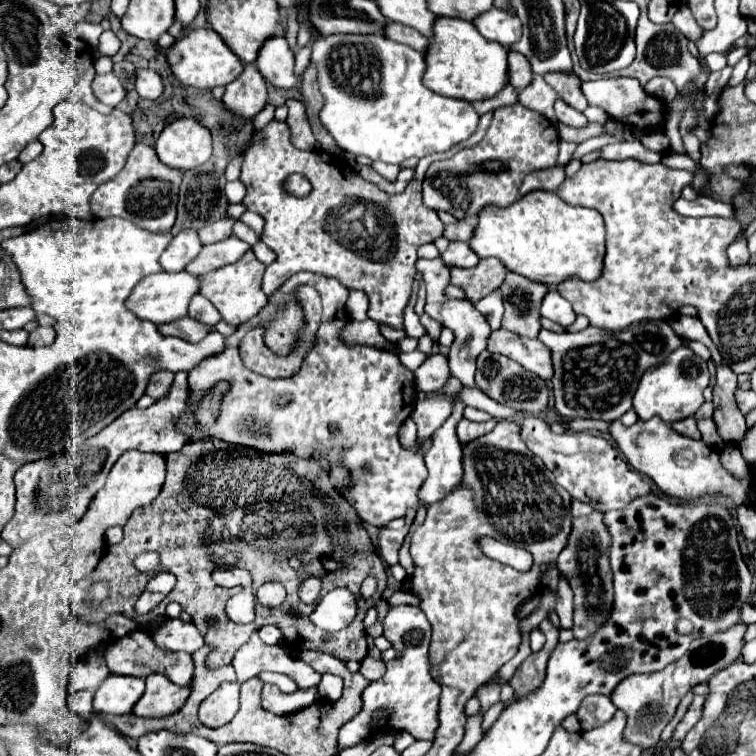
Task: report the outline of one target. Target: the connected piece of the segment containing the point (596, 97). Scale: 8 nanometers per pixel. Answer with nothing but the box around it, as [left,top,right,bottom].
[582,77,668,153]

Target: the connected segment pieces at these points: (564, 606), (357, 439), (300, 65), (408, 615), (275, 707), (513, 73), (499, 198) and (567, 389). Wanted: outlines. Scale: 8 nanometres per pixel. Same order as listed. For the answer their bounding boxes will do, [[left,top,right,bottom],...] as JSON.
[[556,575,572,627],[174,273,426,525],[294,38,313,77],[338,605,440,749],[262,683,319,715],[508,51,534,91],[422,103,558,223],[538,321,682,423]]

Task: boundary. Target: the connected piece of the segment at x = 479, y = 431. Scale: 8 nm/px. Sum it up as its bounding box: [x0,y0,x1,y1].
[456,419,496,443]

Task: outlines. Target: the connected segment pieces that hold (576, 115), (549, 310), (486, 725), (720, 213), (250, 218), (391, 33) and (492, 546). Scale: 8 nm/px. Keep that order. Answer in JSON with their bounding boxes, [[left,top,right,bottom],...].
[[554,99,588,127],[540,289,576,327],[482,701,504,731],[674,197,734,217],[240,211,264,237],[384,23,428,53],[480,537,534,571]]

